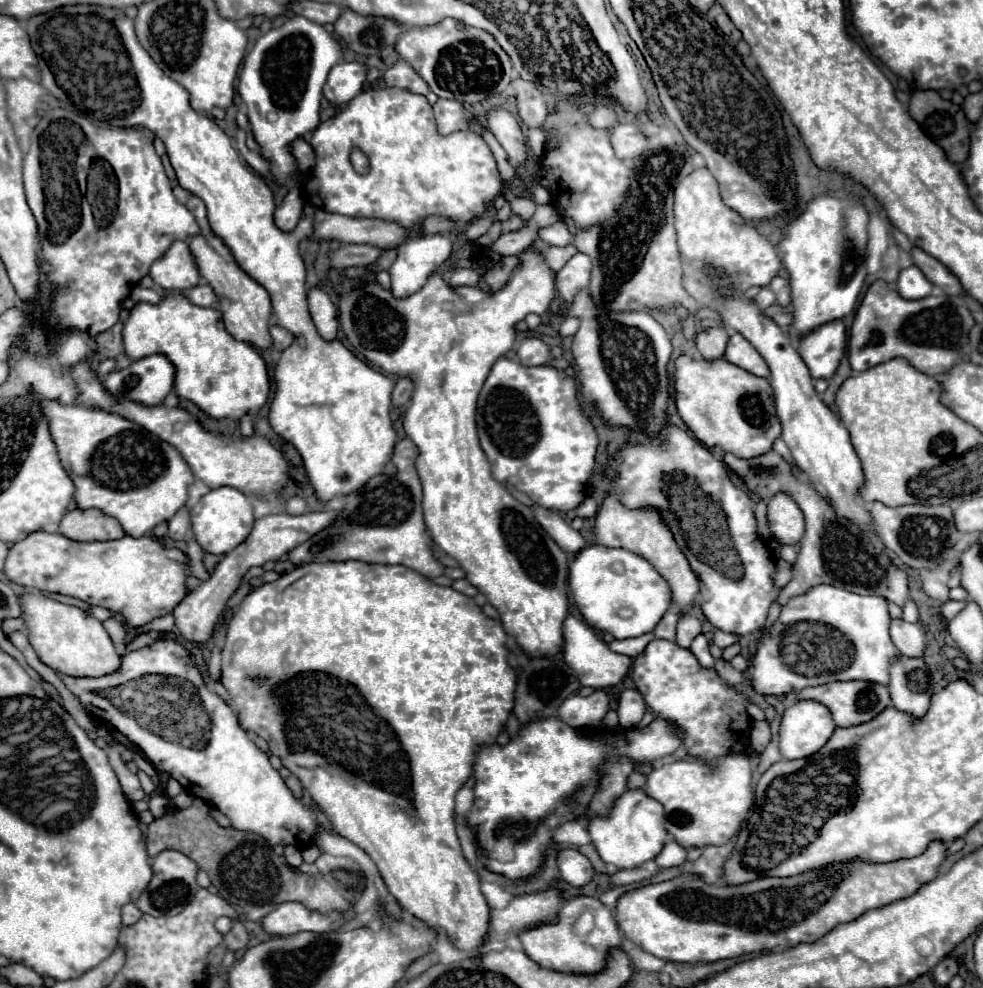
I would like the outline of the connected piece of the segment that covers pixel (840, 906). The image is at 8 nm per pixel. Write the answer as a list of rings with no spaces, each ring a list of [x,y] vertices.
[[[932,841],[922,855],[912,859],[890,863],[856,859],[784,879],[764,877],[742,885],[710,885],[700,875],[684,873],[670,881],[626,891],[614,907],[614,917],[626,939],[658,959],[710,963],[774,947],[786,949],[798,943],[814,943],[838,923],[854,921],[870,909],[914,895],[922,883],[938,875],[944,859],[946,845]]]

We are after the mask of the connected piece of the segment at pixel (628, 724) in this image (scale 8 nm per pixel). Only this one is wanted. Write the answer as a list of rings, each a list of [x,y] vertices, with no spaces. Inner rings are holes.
[[[626,689],[620,695],[618,701],[618,717],[620,717],[620,727],[632,729],[640,723],[640,719],[646,713],[646,703],[644,697],[636,689]]]

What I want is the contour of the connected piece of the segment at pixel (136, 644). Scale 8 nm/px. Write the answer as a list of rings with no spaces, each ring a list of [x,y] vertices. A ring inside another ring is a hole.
[[[150,631],[150,633],[140,633],[134,641],[130,641],[130,643],[128,643],[128,651],[142,649],[142,647],[146,647],[146,645],[154,643],[156,639],[160,639],[160,633],[156,633],[156,631]]]

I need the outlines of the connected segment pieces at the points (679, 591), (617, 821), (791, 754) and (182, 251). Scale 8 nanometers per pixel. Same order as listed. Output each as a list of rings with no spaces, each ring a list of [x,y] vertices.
[[[610,491],[596,515],[596,525],[594,525],[594,533],[596,533],[596,541],[600,545],[606,547],[620,547],[626,551],[632,551],[640,557],[644,557],[648,563],[652,563],[652,567],[666,579],[666,583],[670,585],[672,591],[672,603],[676,603],[680,607],[680,615],[686,615],[690,611],[690,607],[696,603],[696,595],[698,595],[698,577],[694,575],[694,571],[690,569],[684,553],[680,551],[680,547],[674,541],[674,535],[670,533],[670,529],[664,525],[664,521],[660,519],[656,509],[646,509],[646,511],[630,511],[626,509],[616,491]]]
[[[626,789],[614,801],[608,815],[590,819],[588,831],[592,837],[592,845],[598,849],[604,863],[612,863],[618,869],[634,869],[654,859],[662,851],[666,843],[664,809],[656,799],[648,797],[642,789]]]
[[[802,699],[786,707],[780,723],[780,753],[784,759],[810,757],[824,747],[836,725],[822,703]]]
[[[176,241],[152,263],[150,277],[166,291],[186,291],[200,283],[200,271],[186,241]]]

